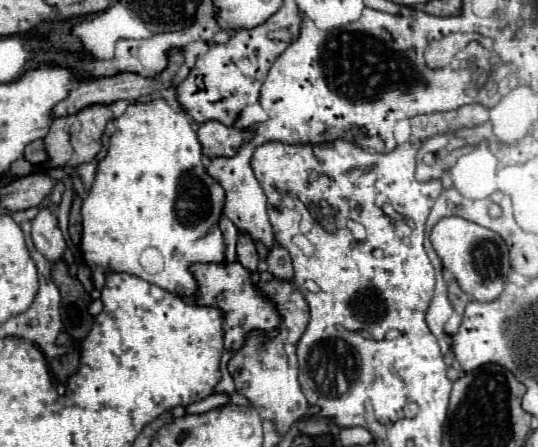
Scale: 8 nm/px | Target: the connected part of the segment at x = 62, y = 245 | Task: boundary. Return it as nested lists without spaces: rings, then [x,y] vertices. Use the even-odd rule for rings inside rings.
[[[42,209],[32,221],[32,239],[36,249],[48,259],[58,261],[66,251],[66,239],[58,227],[58,219],[52,211]]]

